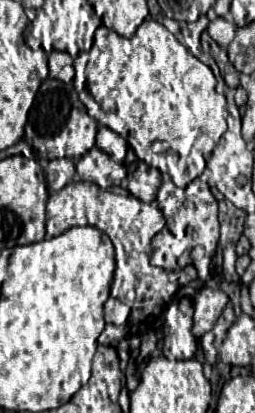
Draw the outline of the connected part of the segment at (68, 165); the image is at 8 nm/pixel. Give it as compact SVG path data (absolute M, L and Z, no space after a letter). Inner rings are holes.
M60 158L60 160L50 160L50 164L46 166L46 184L50 192L58 192L62 190L66 184L72 182L76 174L74 162L70 158Z

